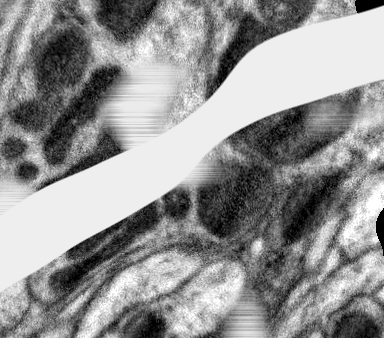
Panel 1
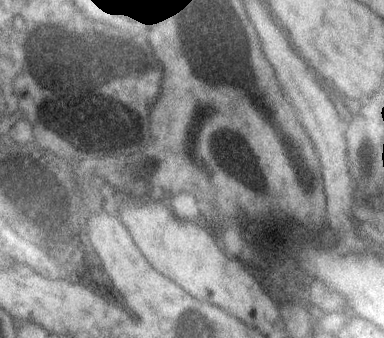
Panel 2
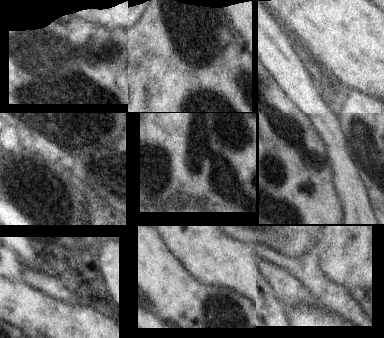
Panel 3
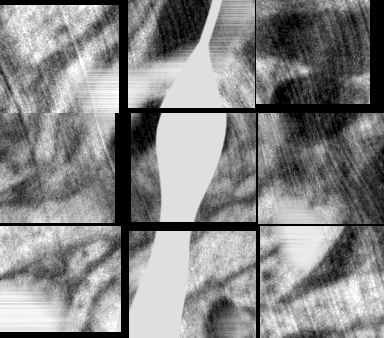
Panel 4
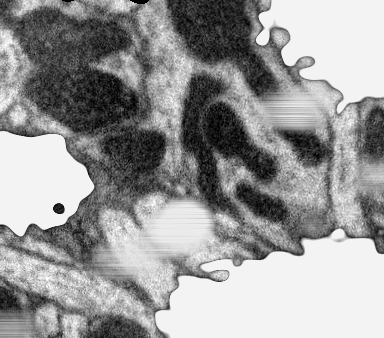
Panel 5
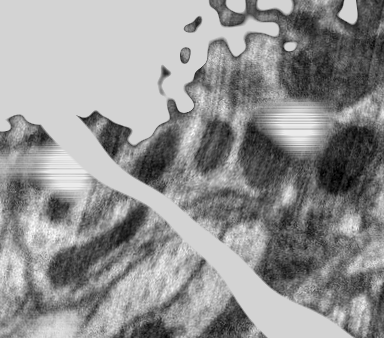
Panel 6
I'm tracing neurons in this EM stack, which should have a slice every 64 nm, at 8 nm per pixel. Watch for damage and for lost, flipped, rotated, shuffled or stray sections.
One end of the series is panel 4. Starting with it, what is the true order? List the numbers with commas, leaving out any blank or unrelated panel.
4, 2, 5, 3, 1, 6

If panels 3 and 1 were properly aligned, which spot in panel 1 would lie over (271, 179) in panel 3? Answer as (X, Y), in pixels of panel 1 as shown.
(62, 162)

